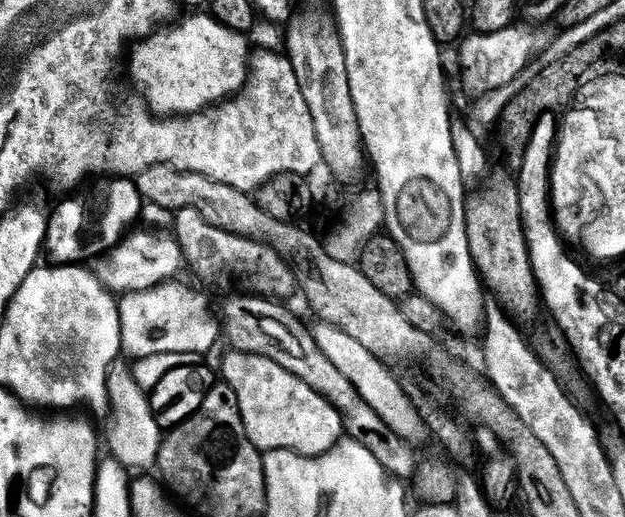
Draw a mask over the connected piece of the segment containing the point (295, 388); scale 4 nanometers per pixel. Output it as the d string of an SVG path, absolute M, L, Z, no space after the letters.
M228 350L223 359L222 382L229 388L235 406L239 408L241 430L250 446L263 453L274 451L294 451L303 456L319 456L328 450L335 439L331 427L327 424L327 413L320 402L305 388L298 377L288 374L277 364L260 358L258 355L243 354L237 350Z

